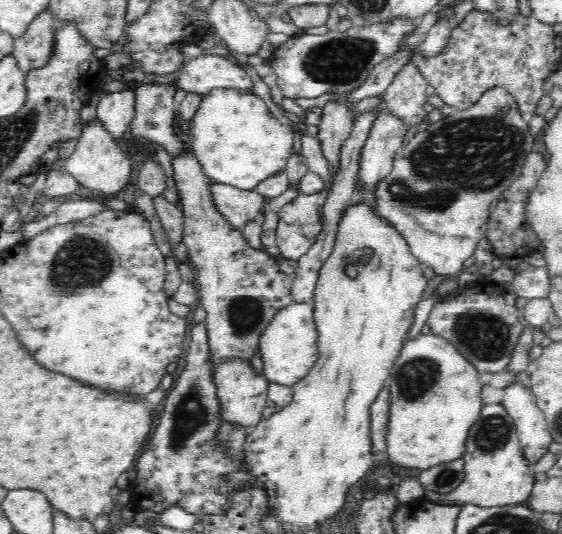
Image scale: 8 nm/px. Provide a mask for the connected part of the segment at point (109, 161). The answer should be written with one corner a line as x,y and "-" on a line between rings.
98,118
82,121
81,132
74,145
74,153
66,161
61,162
61,167
72,174
79,184
101,191
106,198
114,197
118,190
128,184
133,171
127,154
120,149
116,138
104,128
102,120

